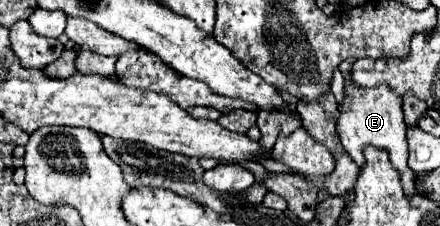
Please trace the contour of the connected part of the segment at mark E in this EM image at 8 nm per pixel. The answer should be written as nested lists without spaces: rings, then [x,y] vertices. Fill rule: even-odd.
[[[353,80],[345,82],[345,96],[339,106],[339,120],[337,120],[337,134],[343,142],[347,154],[357,162],[363,164],[363,146],[375,144],[377,148],[385,148],[391,156],[393,166],[401,172],[403,190],[407,196],[413,196],[415,190],[415,172],[407,166],[407,148],[405,148],[405,120],[401,112],[401,96],[397,96],[387,84],[379,84],[375,88],[361,88]]]

